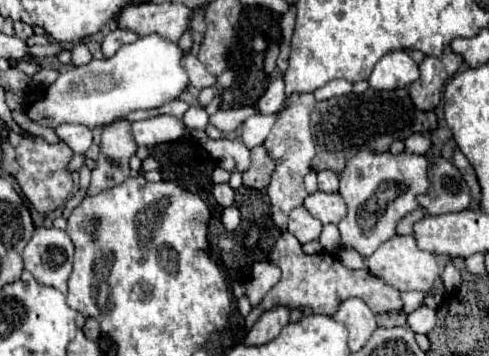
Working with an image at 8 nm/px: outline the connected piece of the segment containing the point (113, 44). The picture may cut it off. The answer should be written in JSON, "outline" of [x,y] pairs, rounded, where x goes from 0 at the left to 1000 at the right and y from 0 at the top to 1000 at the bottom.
{"outline":[[[231,84],[215,101],[215,112],[207,118],[207,146],[215,163],[227,163],[252,124],[264,124],[264,118],[276,118],[284,101],[264,90],[264,84]]]}

